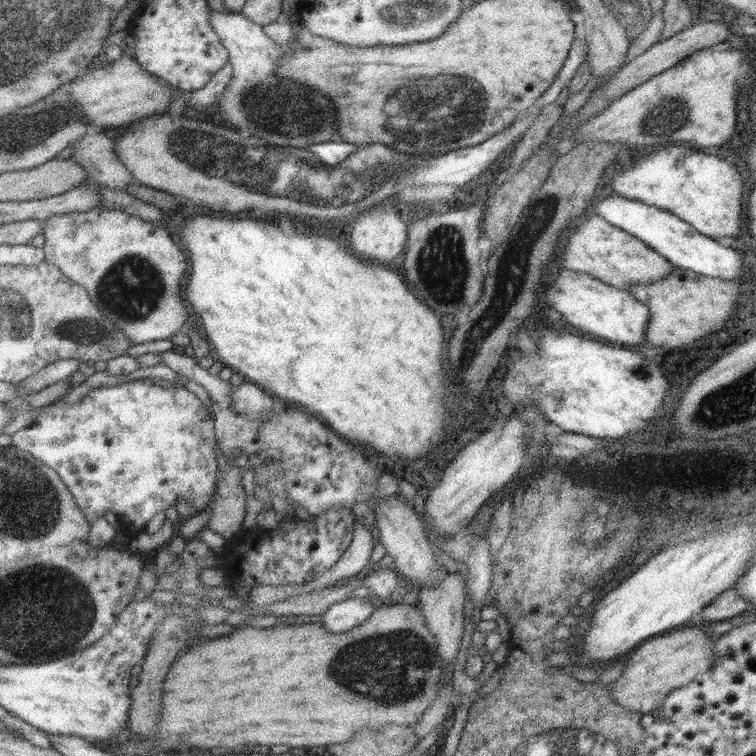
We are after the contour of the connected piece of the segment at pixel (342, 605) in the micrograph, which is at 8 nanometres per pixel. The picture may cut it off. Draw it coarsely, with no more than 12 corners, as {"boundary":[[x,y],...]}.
{"boundary":[[347,597],[331,604],[319,624],[337,634],[365,622],[372,598]]}

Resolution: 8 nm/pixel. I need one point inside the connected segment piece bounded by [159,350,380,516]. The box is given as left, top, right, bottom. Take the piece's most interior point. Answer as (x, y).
(311, 465)

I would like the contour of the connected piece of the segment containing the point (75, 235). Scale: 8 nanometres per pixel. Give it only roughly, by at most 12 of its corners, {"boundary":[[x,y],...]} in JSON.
{"boundary":[[99,206],[43,220],[44,260],[131,345],[169,339],[189,262]]}

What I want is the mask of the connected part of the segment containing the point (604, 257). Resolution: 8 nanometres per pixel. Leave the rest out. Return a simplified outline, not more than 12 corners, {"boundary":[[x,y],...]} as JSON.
{"boundary":[[597,213],[569,231],[561,267],[619,290],[674,268]]}

